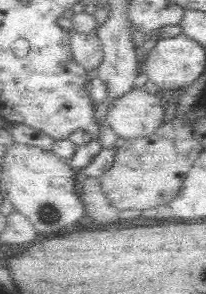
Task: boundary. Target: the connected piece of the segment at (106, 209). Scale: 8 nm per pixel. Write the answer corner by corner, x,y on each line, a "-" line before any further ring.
86,178
79,189
79,198
84,206
84,214
87,214
99,228
107,228
107,226
115,224
119,211
111,206
111,201
107,200
107,195
101,188
98,178

